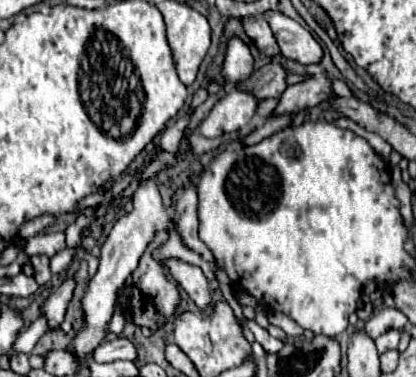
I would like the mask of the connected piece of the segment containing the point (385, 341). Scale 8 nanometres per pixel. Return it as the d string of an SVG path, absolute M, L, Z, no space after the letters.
M390 330L390 332L386 332L386 334L382 334L382 336L376 338L376 350L380 354L384 354L386 350L396 348L398 340L400 340L400 330Z

